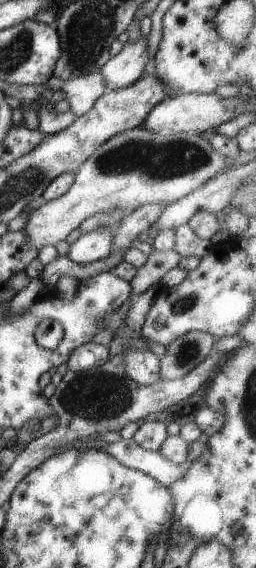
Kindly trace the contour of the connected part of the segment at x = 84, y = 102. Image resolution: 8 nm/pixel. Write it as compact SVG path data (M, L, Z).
M100 69L90 74L67 80L66 82L52 75L44 83L45 89L53 92L59 90L64 92L66 95L65 99L69 103L69 111L75 117L83 115L95 99L103 95L103 92L109 90Z

